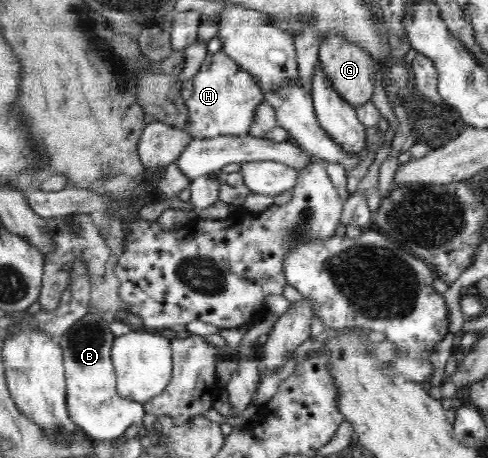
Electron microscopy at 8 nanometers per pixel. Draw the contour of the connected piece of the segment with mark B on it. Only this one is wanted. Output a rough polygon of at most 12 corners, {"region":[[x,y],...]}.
{"region":[[91,311],[57,339],[68,417],[97,441],[145,416],[118,394],[115,335]]}

